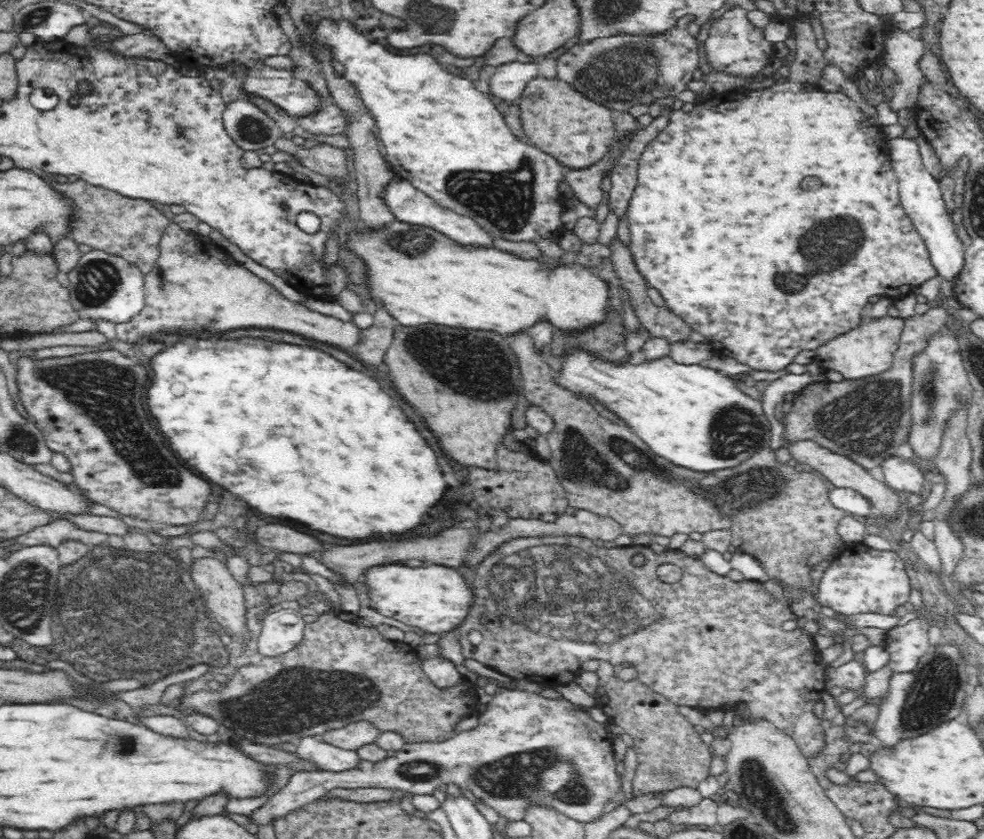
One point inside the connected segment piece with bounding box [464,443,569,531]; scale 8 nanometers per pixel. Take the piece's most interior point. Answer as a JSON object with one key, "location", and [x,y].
{"location":[526,487]}

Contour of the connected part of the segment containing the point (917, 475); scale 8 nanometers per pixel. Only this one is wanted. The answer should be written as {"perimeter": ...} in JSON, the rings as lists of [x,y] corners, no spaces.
{"perimeter":[[[897,454],[884,457],[880,462],[882,478],[888,487],[899,493],[920,494],[925,483],[924,467],[914,465]]]}

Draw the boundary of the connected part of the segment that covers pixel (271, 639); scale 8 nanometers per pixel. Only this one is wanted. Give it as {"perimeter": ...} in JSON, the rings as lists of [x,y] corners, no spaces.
{"perimeter":[[[283,607],[263,613],[258,652],[264,656],[278,656],[300,644],[306,624],[303,617],[303,614]]]}

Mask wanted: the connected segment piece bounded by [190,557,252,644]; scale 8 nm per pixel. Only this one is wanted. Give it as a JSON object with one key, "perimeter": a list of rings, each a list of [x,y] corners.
{"perimeter":[[[200,557],[192,562],[191,571],[195,586],[203,595],[204,606],[207,607],[208,614],[212,620],[218,622],[224,630],[224,635],[234,637],[240,644],[246,644],[252,638],[248,631],[246,619],[246,602],[244,601],[244,591],[242,585],[233,577],[225,563],[212,558]]]}

